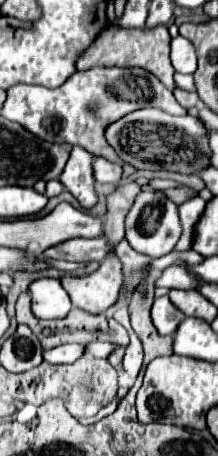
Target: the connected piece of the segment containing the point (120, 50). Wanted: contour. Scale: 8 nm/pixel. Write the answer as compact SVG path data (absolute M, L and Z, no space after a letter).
M109 24L105 30L99 32L99 36L91 42L91 46L87 50L81 52L81 56L77 58L77 70L89 70L93 66L141 66L153 74L157 74L157 78L169 88L175 90L175 80L173 80L173 66L169 60L169 30L167 26L155 26L151 30L145 28L121 28L115 24Z

